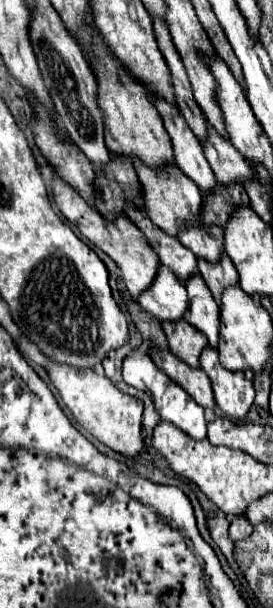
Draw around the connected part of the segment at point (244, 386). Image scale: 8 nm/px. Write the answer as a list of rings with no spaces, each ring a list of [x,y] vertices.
[[[206,345],[200,355],[200,367],[212,381],[216,405],[230,419],[242,419],[254,401],[252,381],[246,379],[242,371],[224,369],[218,361],[218,351],[210,345]]]

